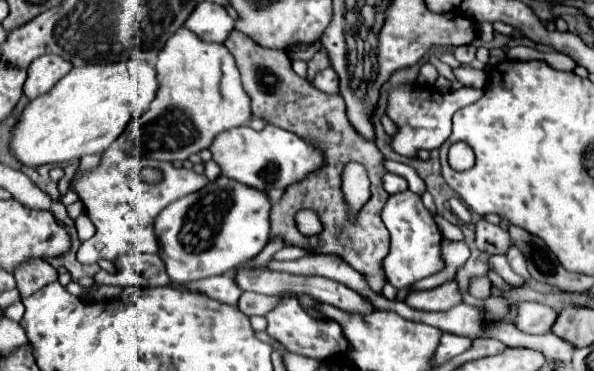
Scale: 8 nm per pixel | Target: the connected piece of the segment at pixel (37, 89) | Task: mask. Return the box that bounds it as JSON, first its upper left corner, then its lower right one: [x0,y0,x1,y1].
[24,55,72,99]

